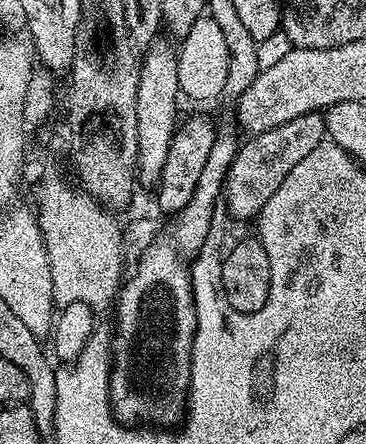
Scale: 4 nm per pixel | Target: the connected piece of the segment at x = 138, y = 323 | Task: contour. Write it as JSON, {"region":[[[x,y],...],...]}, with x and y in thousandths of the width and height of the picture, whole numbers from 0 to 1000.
{"region":[[[598,293],[585,306],[579,345],[546,387],[546,408],[536,430],[503,471],[492,471],[462,495],[454,523],[423,536],[415,554],[374,577],[366,613],[331,640],[309,694],[306,770],[301,775],[301,930],[325,953],[374,955],[374,944],[402,944],[402,955],[456,953],[484,964],[500,950],[514,923],[519,887],[519,806],[530,793],[530,752],[538,741],[538,705],[530,685],[525,633],[519,631],[519,590],[557,547],[557,534],[579,495],[579,475],[598,453],[617,417],[617,392],[637,367],[656,329],[628,295]]]}

